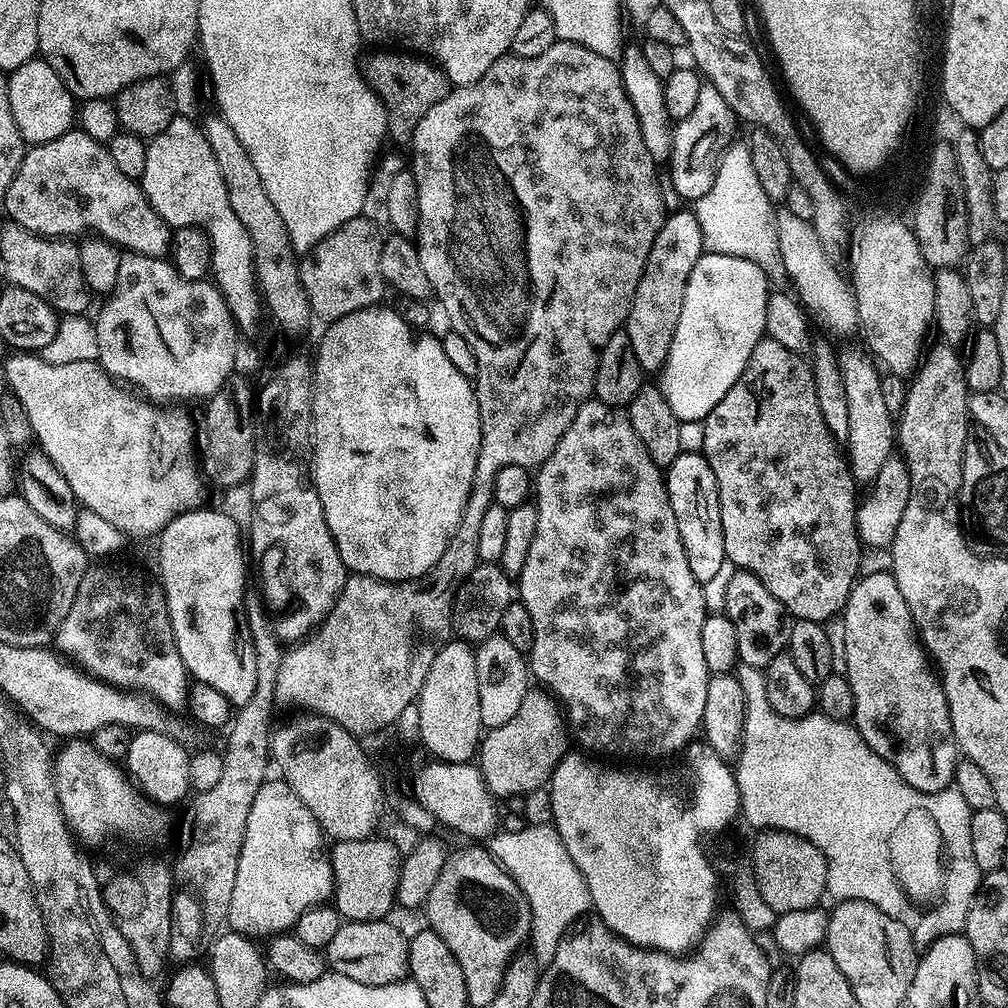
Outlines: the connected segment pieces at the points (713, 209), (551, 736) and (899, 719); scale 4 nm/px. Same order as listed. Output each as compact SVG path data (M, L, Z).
M733 142L728 145L716 165L714 186L710 186L710 191L695 201L694 211L707 251L746 258L764 271L773 289L789 287L788 271L778 246L777 209L758 183L747 143Z
M528 691L510 722L502 722L502 726L483 733L478 745L478 767L493 797L518 796L545 787L558 762L569 755L570 728L565 713L547 691L539 691Z
M891 571L872 572L857 579L844 604L843 620L843 671L850 682L850 690L854 690L854 727L862 734L870 750L890 762L890 766L894 766L900 777L914 786L914 790L937 792L949 787L956 769L958 749L944 685L930 663L916 625L912 622L910 606L906 606L906 598L902 598L902 590L898 590L898 582Z

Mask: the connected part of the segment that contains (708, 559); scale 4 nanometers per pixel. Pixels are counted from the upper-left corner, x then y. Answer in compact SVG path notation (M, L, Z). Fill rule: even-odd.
M681 452L666 470L666 483L670 506L674 510L674 519L678 522L678 534L682 534L686 562L690 562L690 574L694 574L694 578L702 586L710 582L710 578L714 578L714 573L720 569L726 559L722 514L714 470L710 470L706 458L701 453Z

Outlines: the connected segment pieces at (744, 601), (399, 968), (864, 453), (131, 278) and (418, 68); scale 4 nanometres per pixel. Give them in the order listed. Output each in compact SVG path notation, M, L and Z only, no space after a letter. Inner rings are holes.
M736 571L726 585L726 602L723 615L734 622L734 634L738 634L739 663L745 668L767 668L774 658L786 648L786 613L783 606L749 572Z
M349 920L341 923L338 934L330 941L326 949L326 964L337 976L354 978L354 982L362 982L362 986L386 986L398 984L408 976L408 940L394 925L382 920Z
M841 351L838 359L842 382L846 386L846 406L850 409L846 459L852 469L853 481L857 485L868 486L878 474L878 470L882 470L882 462L886 462L886 458L893 455L898 444L898 428L894 423L894 416L886 410L881 397L881 369L874 363L871 355L861 352Z
M128 252L120 257L116 281L106 299L94 323L98 363L109 376L137 384L132 386L158 402L207 398L227 385L228 375L234 372L238 329L215 283L182 278L172 263L159 256Z
M372 50L360 61L360 73L382 102L388 119L388 136L396 144L411 145L412 135L418 130L418 122L426 118L433 106L438 106L450 91L444 69L431 59L403 50Z

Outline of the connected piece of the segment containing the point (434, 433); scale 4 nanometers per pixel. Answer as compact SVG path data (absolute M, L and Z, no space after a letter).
M377 306L374 308L363 308L354 314L346 314L346 318L338 318L332 324L327 325L323 330L324 337L320 340L320 349L314 355L314 379L312 381L312 431L310 433L310 475L312 482L316 486L316 493L322 502L322 510L326 514L326 526L330 526L330 534L334 538L334 542L338 546L338 554L342 558L344 565L348 567L349 573L359 574L362 576L373 576L375 580L381 582L395 582L398 580L416 580L419 576L425 576L434 566L434 562L438 562L438 558L442 558L442 550L446 550L448 539L452 536L453 530L458 526L458 522L462 518L462 510L466 506L466 498L470 494L470 486L474 478L474 466L478 462L478 450L480 449L480 411L478 410L478 402L476 401L476 389L473 381L462 375L458 369L450 362L450 358L446 358L446 350L444 349L444 341L439 335L424 336L428 334L417 334L410 325L402 322L402 318L398 318L398 314L391 307Z

